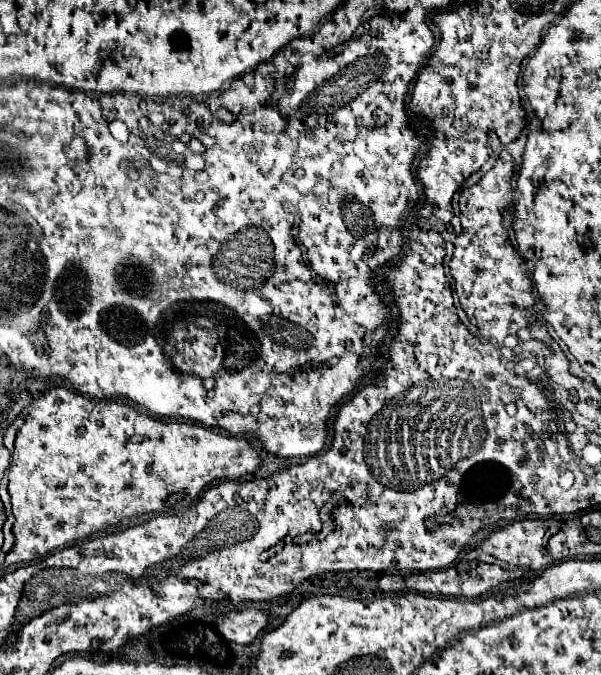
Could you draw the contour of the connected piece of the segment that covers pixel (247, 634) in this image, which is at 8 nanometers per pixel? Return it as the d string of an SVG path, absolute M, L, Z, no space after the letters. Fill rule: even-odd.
M248 608L242 612L228 612L222 618L216 618L218 632L236 644L252 644L254 638L268 626L268 616L260 610Z

